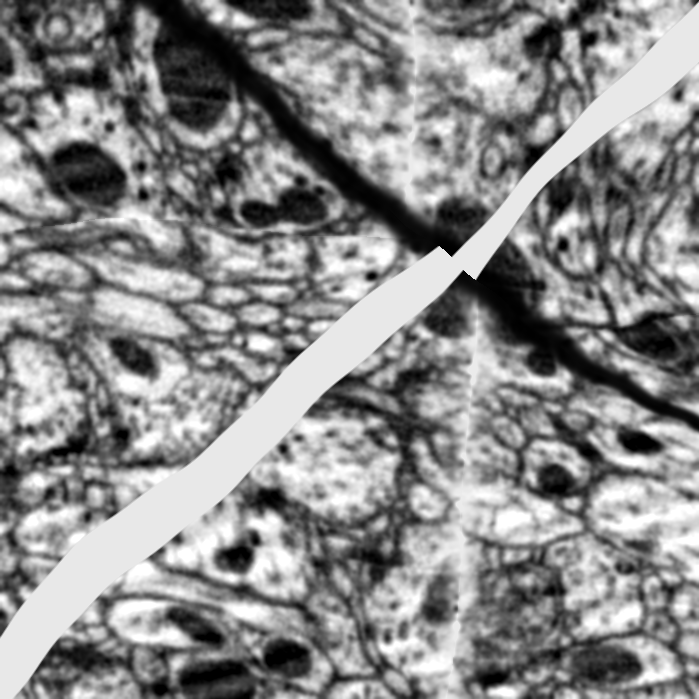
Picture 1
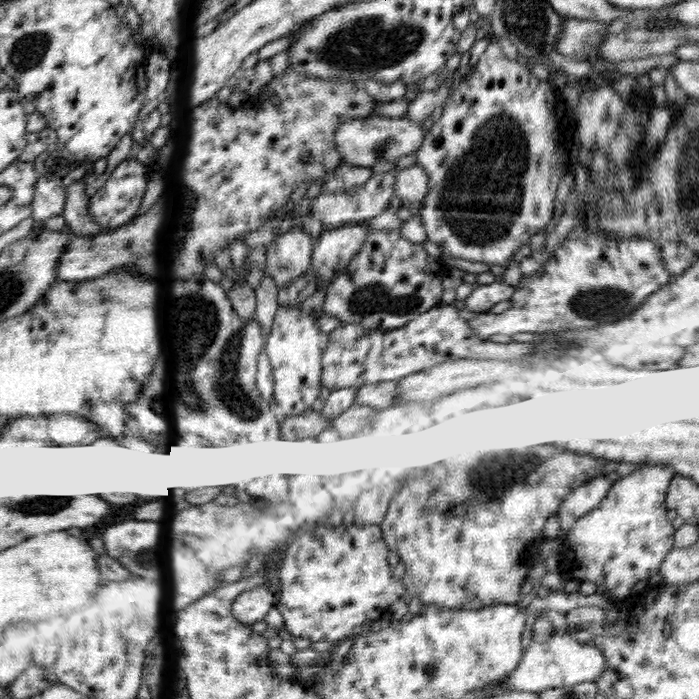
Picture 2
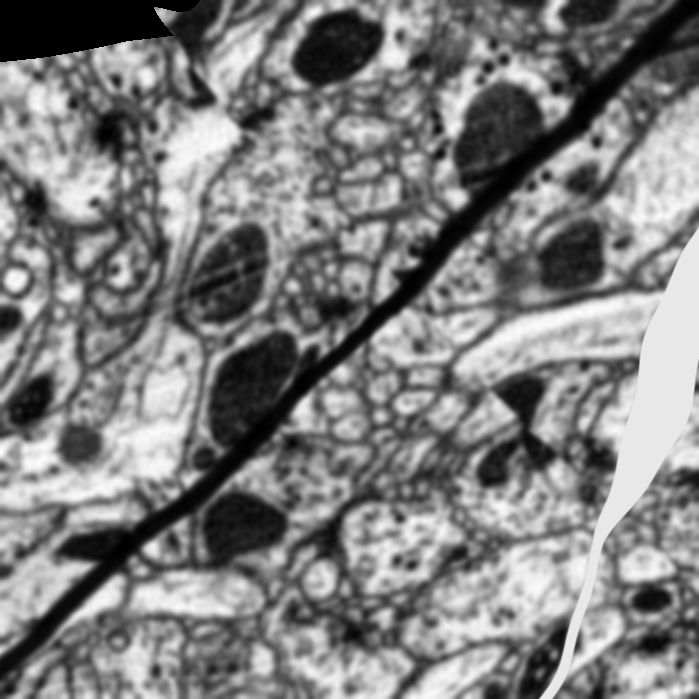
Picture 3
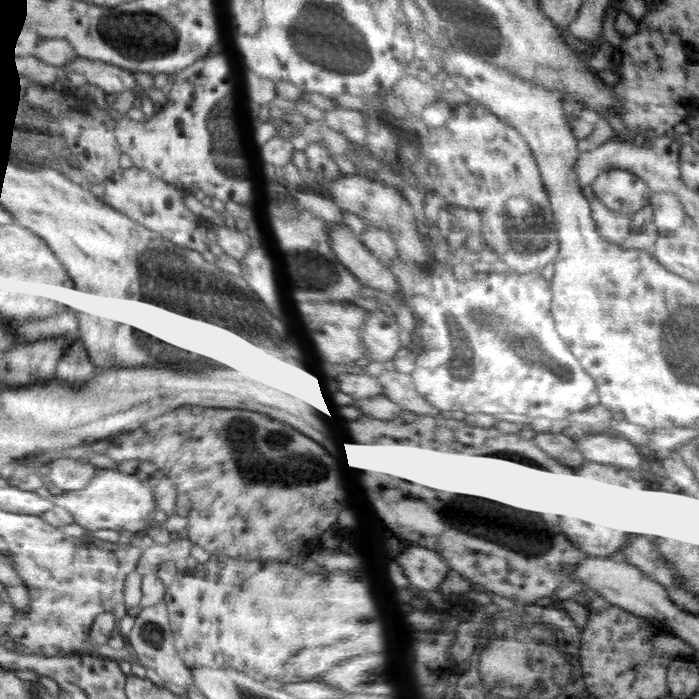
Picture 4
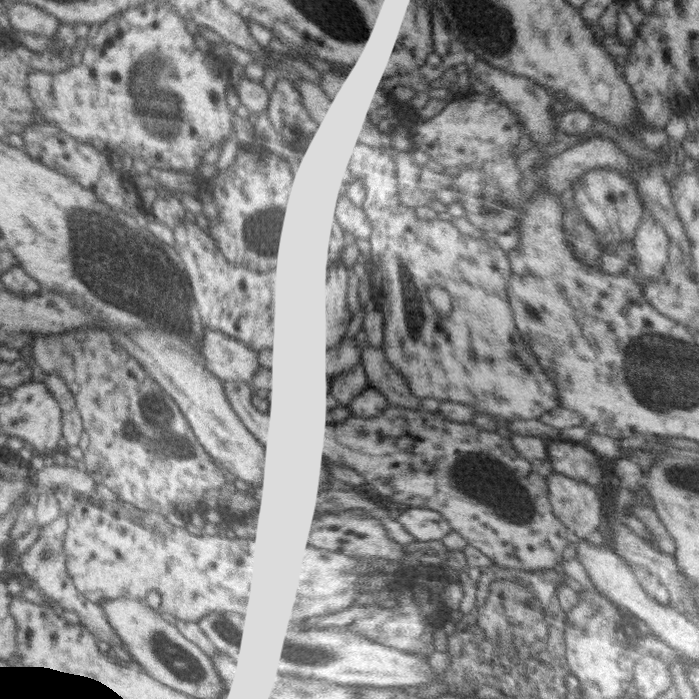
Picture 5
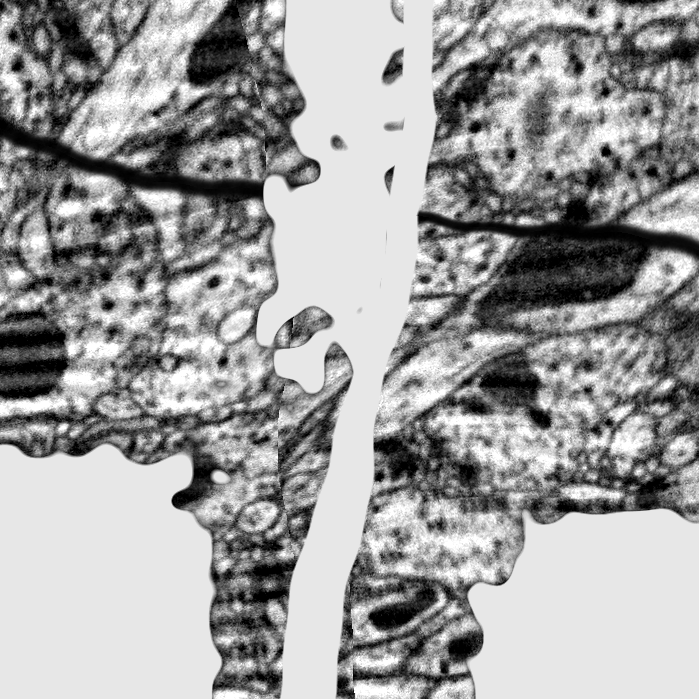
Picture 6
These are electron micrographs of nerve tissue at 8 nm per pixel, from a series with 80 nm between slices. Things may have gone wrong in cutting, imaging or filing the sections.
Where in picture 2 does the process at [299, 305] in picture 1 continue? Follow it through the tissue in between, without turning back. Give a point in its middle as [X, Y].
[294, 429]

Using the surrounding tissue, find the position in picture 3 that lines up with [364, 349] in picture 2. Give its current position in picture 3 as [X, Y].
[416, 324]

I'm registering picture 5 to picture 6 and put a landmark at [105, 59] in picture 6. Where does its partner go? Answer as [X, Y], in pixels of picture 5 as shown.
[596, 16]

